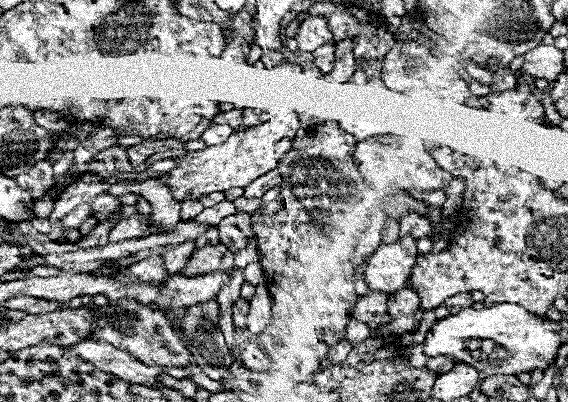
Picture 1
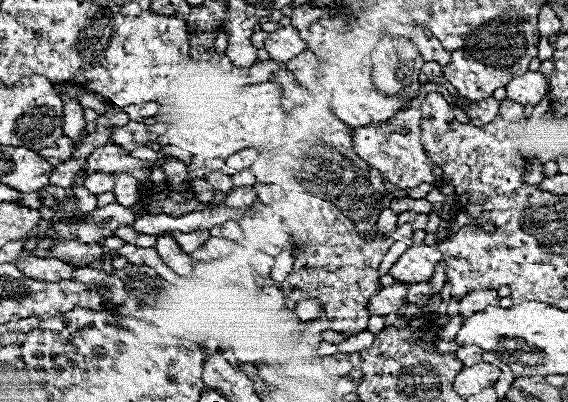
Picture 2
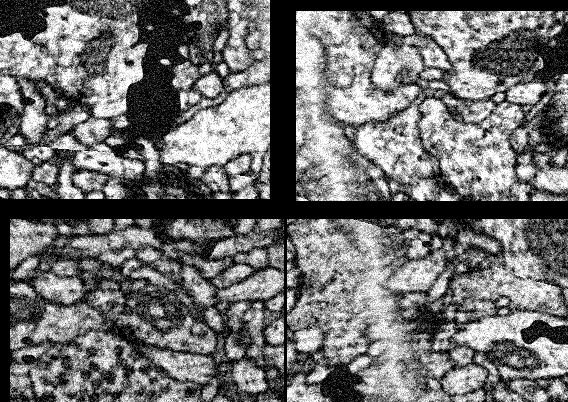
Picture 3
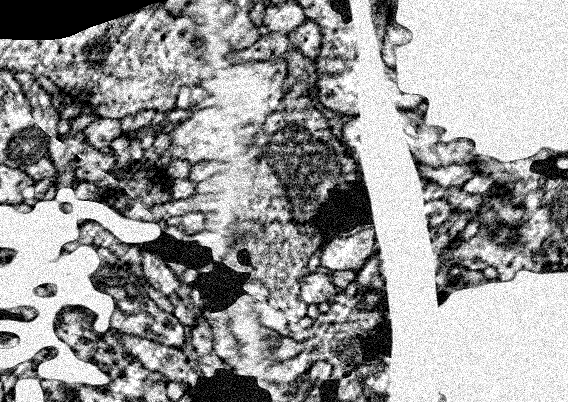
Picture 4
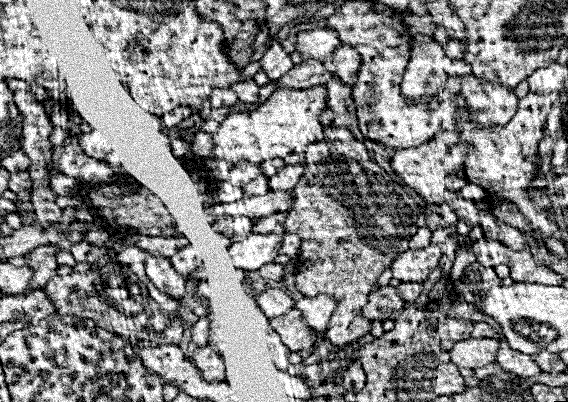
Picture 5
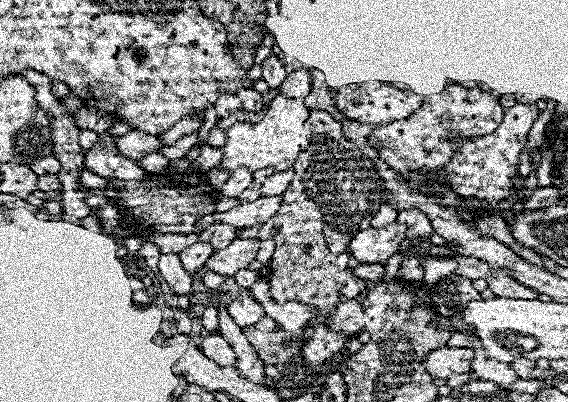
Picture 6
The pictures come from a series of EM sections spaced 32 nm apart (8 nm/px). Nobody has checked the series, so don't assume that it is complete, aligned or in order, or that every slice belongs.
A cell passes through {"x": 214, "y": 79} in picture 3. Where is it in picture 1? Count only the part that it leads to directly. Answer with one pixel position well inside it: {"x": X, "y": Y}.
{"x": 232, "y": 118}

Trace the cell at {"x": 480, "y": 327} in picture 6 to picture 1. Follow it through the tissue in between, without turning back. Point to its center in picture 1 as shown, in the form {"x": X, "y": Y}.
{"x": 531, "y": 342}

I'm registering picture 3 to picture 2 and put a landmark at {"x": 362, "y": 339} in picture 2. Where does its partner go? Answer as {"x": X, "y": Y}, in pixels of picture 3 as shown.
{"x": 360, "y": 362}

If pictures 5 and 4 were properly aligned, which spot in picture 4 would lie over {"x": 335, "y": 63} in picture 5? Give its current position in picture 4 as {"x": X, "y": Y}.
{"x": 300, "y": 35}

